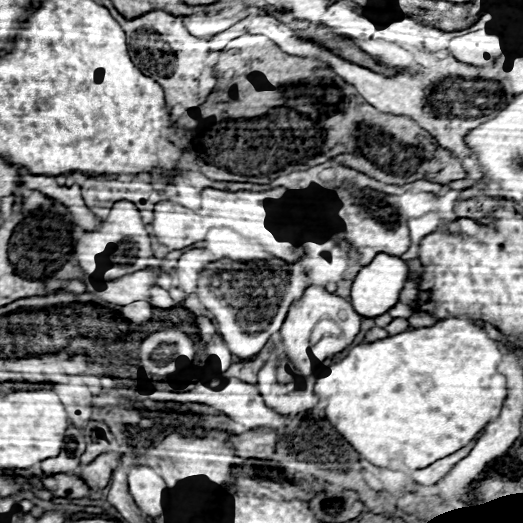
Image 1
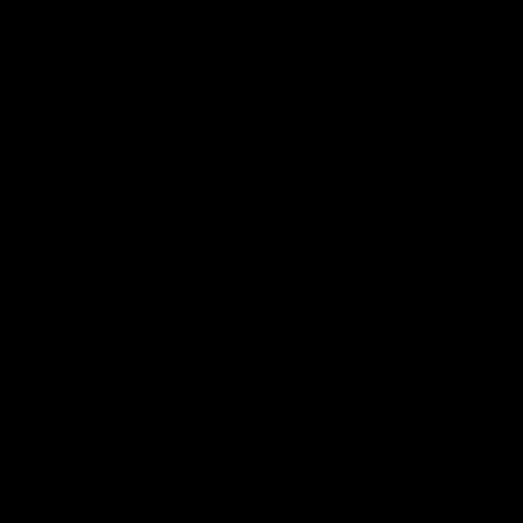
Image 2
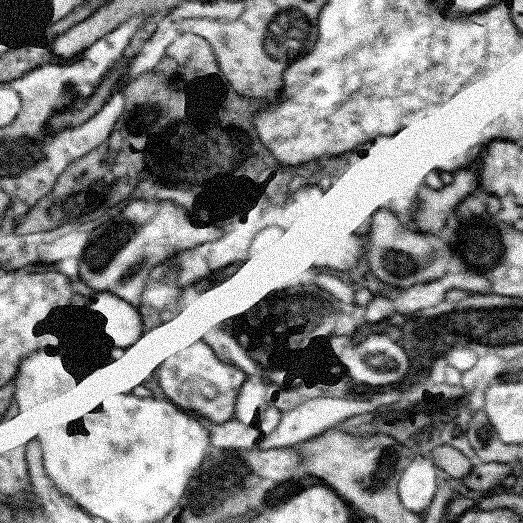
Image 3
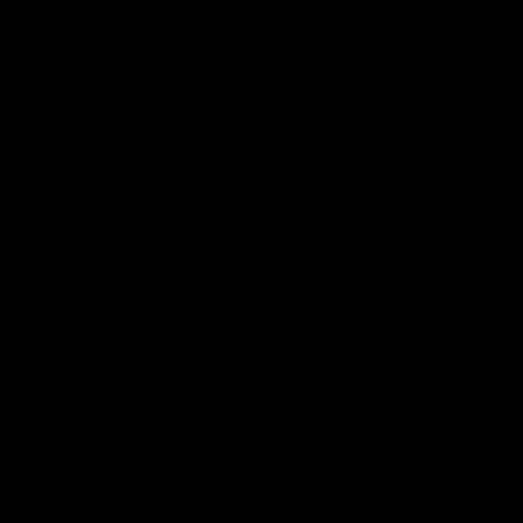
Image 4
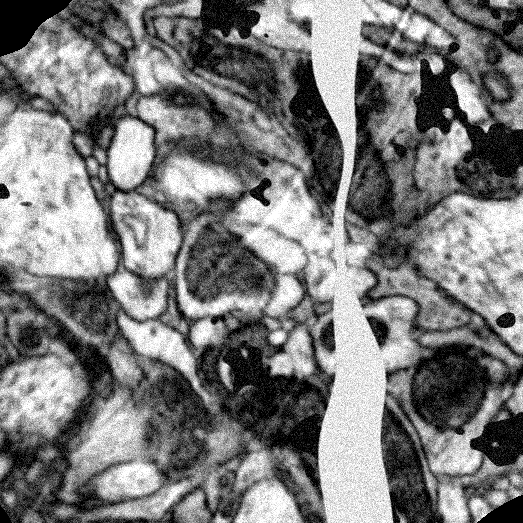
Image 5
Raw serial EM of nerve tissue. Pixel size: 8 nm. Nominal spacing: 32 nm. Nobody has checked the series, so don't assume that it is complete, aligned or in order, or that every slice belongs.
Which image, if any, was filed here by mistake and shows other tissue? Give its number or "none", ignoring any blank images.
none

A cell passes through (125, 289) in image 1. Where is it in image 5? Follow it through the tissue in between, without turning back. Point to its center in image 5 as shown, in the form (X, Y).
(299, 348)

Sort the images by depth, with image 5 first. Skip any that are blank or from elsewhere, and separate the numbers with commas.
5, 1, 3

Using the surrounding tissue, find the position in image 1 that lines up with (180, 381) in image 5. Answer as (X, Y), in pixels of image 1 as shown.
(198, 408)

